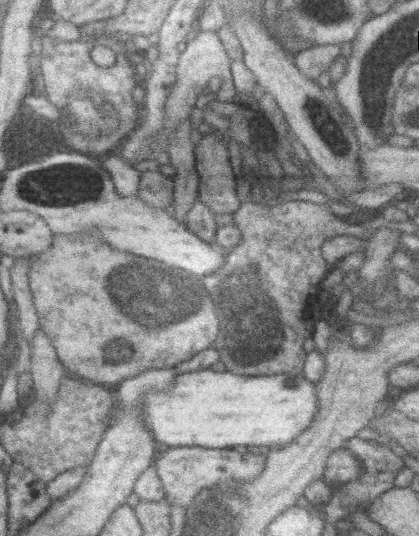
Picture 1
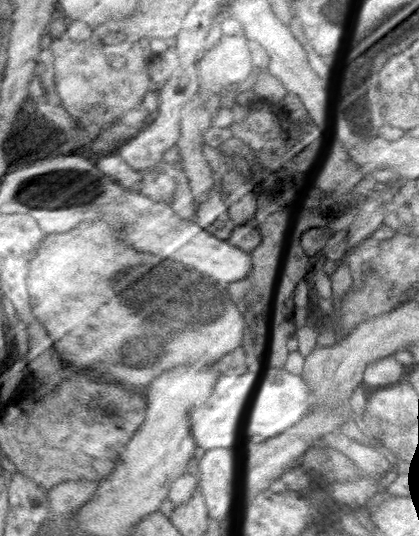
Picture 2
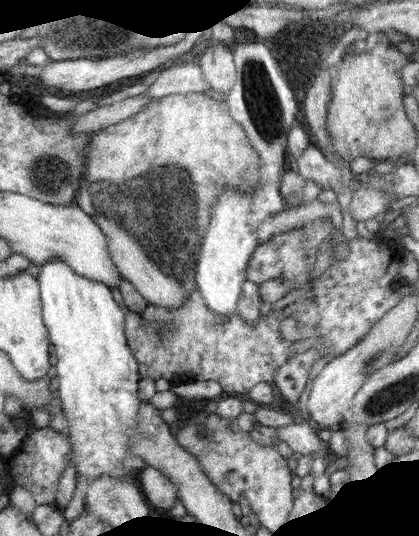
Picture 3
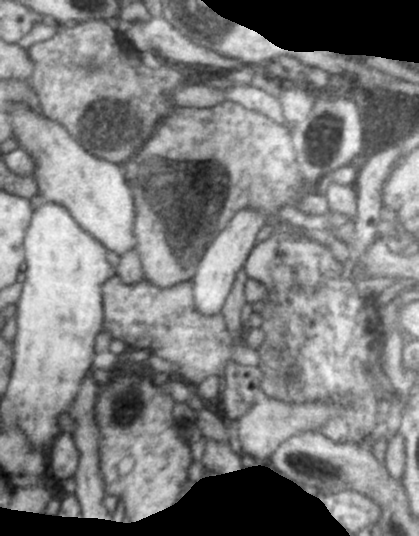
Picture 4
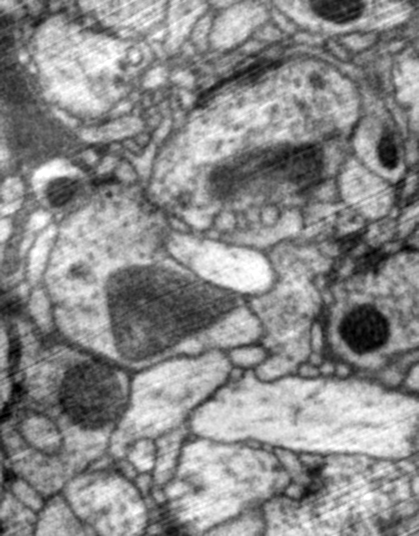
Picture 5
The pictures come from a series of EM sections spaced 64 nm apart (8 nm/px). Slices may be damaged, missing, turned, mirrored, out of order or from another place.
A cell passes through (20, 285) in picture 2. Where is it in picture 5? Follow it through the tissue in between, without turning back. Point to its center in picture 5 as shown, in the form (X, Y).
(38, 259)

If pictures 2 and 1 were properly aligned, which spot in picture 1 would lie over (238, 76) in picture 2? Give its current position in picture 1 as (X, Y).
(217, 70)

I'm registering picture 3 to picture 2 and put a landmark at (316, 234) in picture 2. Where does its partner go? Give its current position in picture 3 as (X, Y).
(267, 396)

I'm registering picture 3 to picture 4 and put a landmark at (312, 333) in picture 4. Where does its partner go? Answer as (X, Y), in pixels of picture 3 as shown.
(343, 288)

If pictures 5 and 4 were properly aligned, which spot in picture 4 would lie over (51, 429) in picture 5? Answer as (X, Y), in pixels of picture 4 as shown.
(91, 76)

